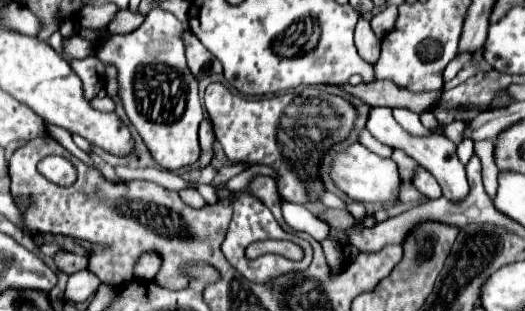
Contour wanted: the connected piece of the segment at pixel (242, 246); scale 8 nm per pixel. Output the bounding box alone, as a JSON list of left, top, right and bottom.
[222,193,308,279]

